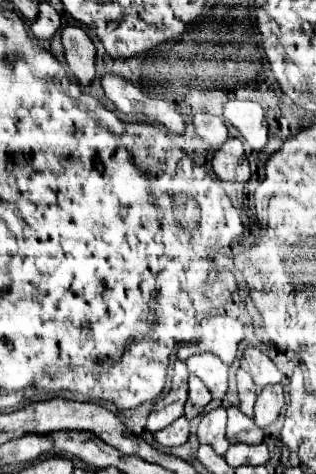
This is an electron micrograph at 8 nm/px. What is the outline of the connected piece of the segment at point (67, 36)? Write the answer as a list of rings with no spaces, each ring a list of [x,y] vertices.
[[[67,25],[61,29],[61,43],[65,49],[65,59],[73,75],[81,85],[89,85],[97,71],[95,71],[95,47],[89,39],[89,35],[77,27],[77,25]]]

